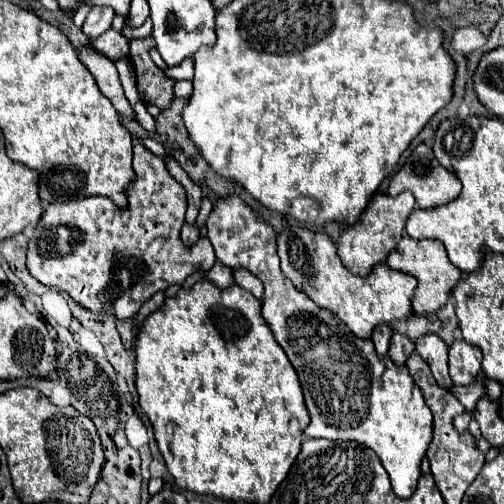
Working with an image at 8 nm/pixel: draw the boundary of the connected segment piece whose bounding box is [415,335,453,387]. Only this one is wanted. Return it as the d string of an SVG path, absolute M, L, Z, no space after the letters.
M425 335L415 341L415 351L433 371L433 377L441 387L451 387L451 377L447 369L447 345L437 335Z

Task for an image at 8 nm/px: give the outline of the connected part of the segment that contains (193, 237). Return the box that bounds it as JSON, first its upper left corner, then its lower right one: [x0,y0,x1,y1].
[181,225,199,247]

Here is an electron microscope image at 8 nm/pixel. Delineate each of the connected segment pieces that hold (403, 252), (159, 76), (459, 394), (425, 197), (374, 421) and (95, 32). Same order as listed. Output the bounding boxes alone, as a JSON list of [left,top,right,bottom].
[[387,237,461,293],[131,37,173,109],[451,381,483,413],[389,145,461,209],[207,195,433,497],[83,7,113,39]]

